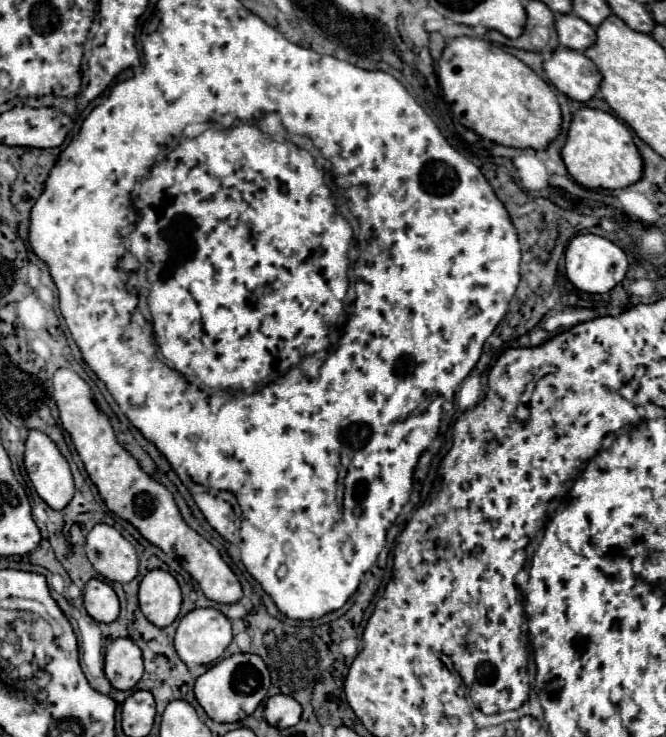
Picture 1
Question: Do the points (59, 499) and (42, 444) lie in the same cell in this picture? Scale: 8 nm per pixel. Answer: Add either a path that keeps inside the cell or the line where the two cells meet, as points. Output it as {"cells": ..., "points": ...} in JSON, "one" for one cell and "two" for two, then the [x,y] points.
{"cells":"one","points":[[63,487]]}

